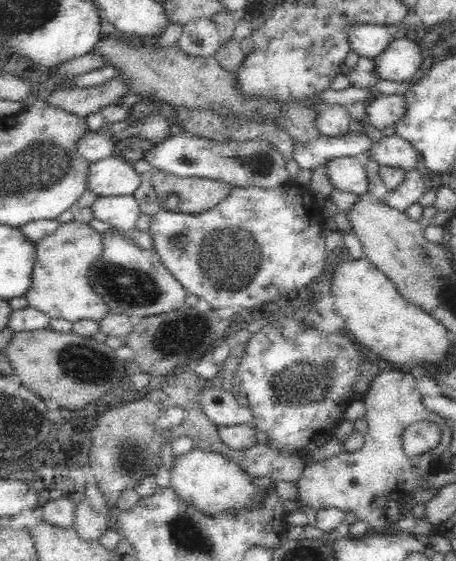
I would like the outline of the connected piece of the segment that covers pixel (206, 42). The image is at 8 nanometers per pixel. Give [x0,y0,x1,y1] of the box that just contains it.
[177,18,221,57]

